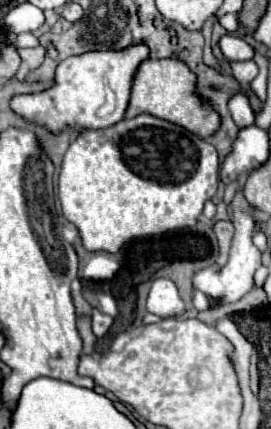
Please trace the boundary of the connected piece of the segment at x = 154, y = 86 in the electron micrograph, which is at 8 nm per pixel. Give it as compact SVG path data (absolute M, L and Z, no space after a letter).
M145 60L133 80L133 94L127 110L127 118L139 114L153 114L177 126L183 126L199 138L213 136L221 128L221 116L211 108L207 100L197 96L197 76L181 60Z

